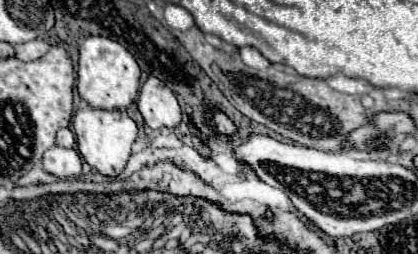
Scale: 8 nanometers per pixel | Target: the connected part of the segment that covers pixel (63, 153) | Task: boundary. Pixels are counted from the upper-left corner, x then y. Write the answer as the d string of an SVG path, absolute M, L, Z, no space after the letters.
M53 145L45 151L43 157L43 169L59 179L69 179L75 175L81 175L81 157L75 149L61 149L59 145Z

